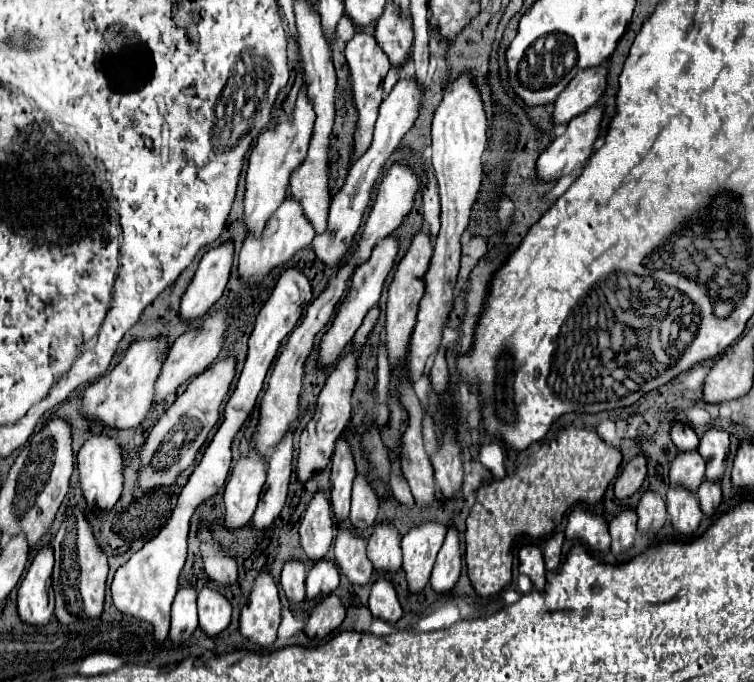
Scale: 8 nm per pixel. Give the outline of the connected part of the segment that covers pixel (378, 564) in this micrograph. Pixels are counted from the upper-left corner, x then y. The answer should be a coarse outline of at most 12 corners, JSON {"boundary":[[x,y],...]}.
{"boundary":[[376,525],[368,559],[376,571],[398,573],[402,551],[392,525]]}

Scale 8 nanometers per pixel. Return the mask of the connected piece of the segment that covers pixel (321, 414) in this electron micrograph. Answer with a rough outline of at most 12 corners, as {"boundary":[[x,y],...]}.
{"boundary":[[378,305],[354,335],[354,351],[330,371],[300,433],[296,479],[326,469],[350,419],[356,357]]}

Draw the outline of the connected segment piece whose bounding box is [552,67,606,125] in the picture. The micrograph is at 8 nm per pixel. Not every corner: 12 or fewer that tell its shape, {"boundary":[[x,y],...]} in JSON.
{"boundary":[[604,67],[578,71],[556,99],[552,123],[590,109],[606,87]]}

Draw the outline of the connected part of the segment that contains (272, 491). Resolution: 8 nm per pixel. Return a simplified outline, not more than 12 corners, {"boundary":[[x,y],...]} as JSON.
{"boundary":[[292,425],[268,459],[252,529],[278,519],[292,475]]}

